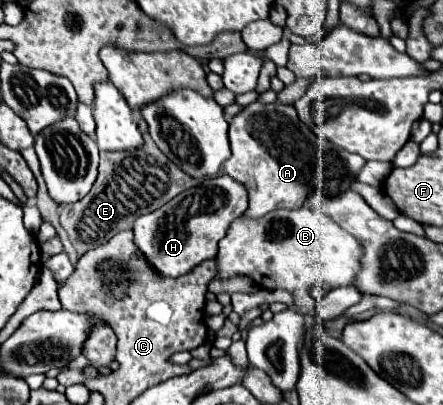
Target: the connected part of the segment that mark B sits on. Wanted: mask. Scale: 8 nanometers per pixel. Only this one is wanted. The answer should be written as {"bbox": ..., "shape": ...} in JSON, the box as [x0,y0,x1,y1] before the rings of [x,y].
{"bbox":[216,207,362,317],"shape":[[[306,207],[276,209],[276,211],[266,213],[264,217],[258,217],[258,219],[242,215],[232,221],[224,239],[220,241],[220,249],[216,255],[216,269],[218,269],[216,277],[218,279],[232,279],[232,277],[244,275],[244,277],[250,277],[254,281],[254,285],[258,285],[260,289],[262,287],[268,291],[286,289],[292,293],[294,309],[298,309],[298,313],[316,317],[316,301],[312,299],[308,289],[318,285],[328,293],[334,287],[350,285],[352,277],[356,277],[356,273],[360,269],[360,255],[362,255],[362,249],[360,249],[356,237],[352,237],[350,233],[340,229],[340,225],[330,221],[330,217],[324,217],[322,213],[306,209]]]}

